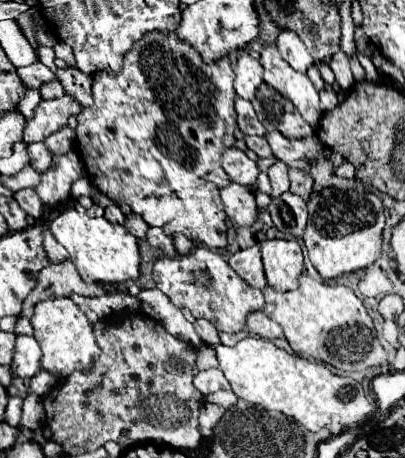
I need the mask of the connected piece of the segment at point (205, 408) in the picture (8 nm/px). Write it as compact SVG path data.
M204 402L200 408L200 428L214 428L218 424L218 420L222 418L222 414L224 414L222 406Z

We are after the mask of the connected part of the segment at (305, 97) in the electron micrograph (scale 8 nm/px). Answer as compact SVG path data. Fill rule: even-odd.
M266 46L260 54L260 64L264 66L264 82L278 90L282 96L292 100L298 112L310 126L316 126L322 116L318 104L318 92L314 90L308 76L296 72L278 52L276 46Z

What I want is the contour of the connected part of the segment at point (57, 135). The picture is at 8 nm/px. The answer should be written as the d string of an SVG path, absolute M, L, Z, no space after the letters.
M66 126L66 128L54 132L52 136L48 136L44 140L44 144L54 154L66 154L66 152L74 150L74 146L76 146L76 132L70 126Z

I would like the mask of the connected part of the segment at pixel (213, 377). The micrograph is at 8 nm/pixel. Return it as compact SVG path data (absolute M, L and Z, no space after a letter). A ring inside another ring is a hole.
M208 368L208 370L198 372L196 378L194 378L194 386L204 396L208 396L208 394L212 394L216 390L222 390L222 388L226 388L226 390L230 388L230 384L228 384L228 380L226 380L226 376L224 376L224 372L220 368Z

